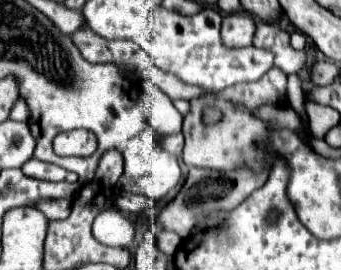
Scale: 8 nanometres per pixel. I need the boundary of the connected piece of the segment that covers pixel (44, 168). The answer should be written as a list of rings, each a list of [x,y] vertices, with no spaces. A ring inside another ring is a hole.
[[[31,158],[27,160],[23,166],[21,166],[23,174],[25,176],[31,176],[31,178],[37,178],[37,180],[51,180],[51,182],[59,182],[59,180],[65,180],[65,182],[77,182],[77,176],[57,164],[49,164],[49,162],[41,162],[37,158]]]

